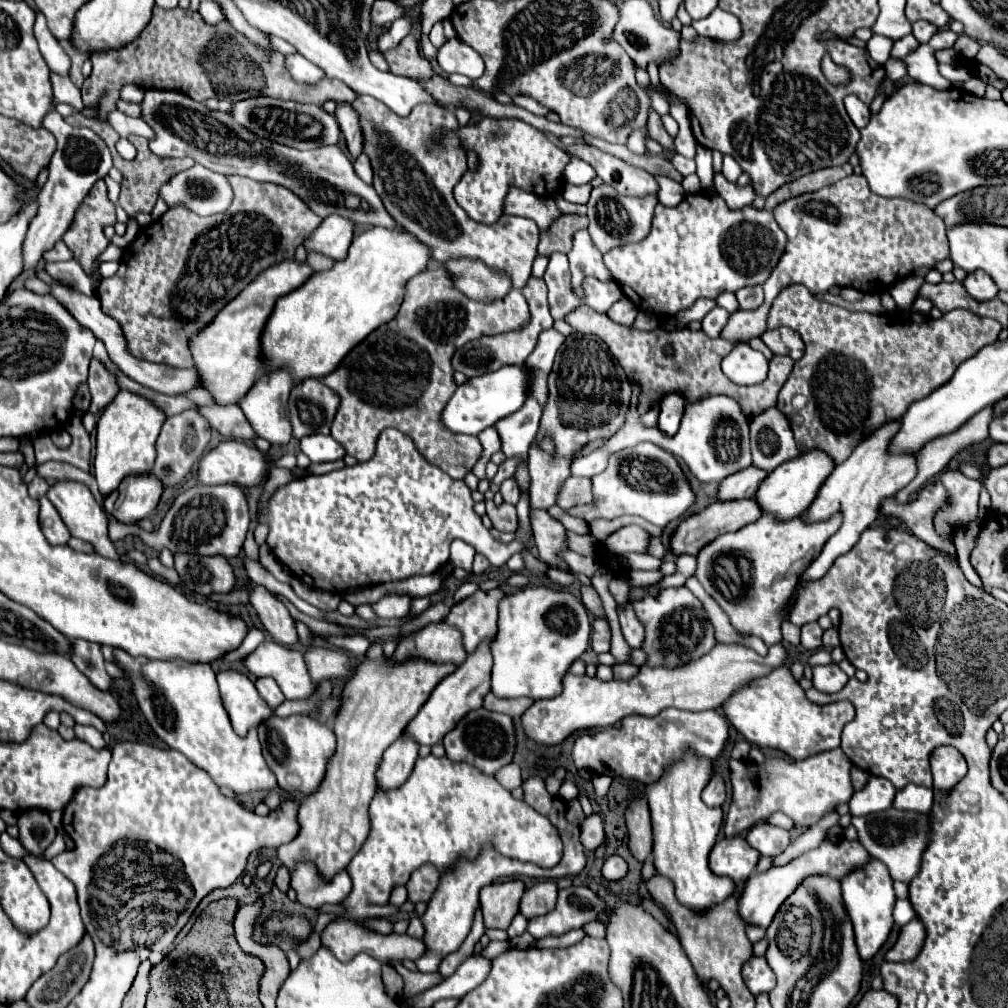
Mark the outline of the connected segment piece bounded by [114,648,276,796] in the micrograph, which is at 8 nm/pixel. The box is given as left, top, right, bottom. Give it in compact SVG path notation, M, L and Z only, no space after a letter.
M114 648L114 662L132 682L132 692L152 730L170 748L182 752L192 764L206 770L218 786L226 786L238 796L276 788L276 778L264 762L256 730L250 730L244 738L232 730L212 666L134 658L120 648Z

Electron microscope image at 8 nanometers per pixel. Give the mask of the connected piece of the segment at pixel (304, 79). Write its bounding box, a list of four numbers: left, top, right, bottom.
[286,54,324,84]

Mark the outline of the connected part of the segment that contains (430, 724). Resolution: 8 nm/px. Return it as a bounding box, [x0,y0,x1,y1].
[406,636,496,746]

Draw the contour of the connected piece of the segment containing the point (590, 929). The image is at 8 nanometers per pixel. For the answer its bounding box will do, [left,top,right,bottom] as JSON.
[584,920,606,938]

